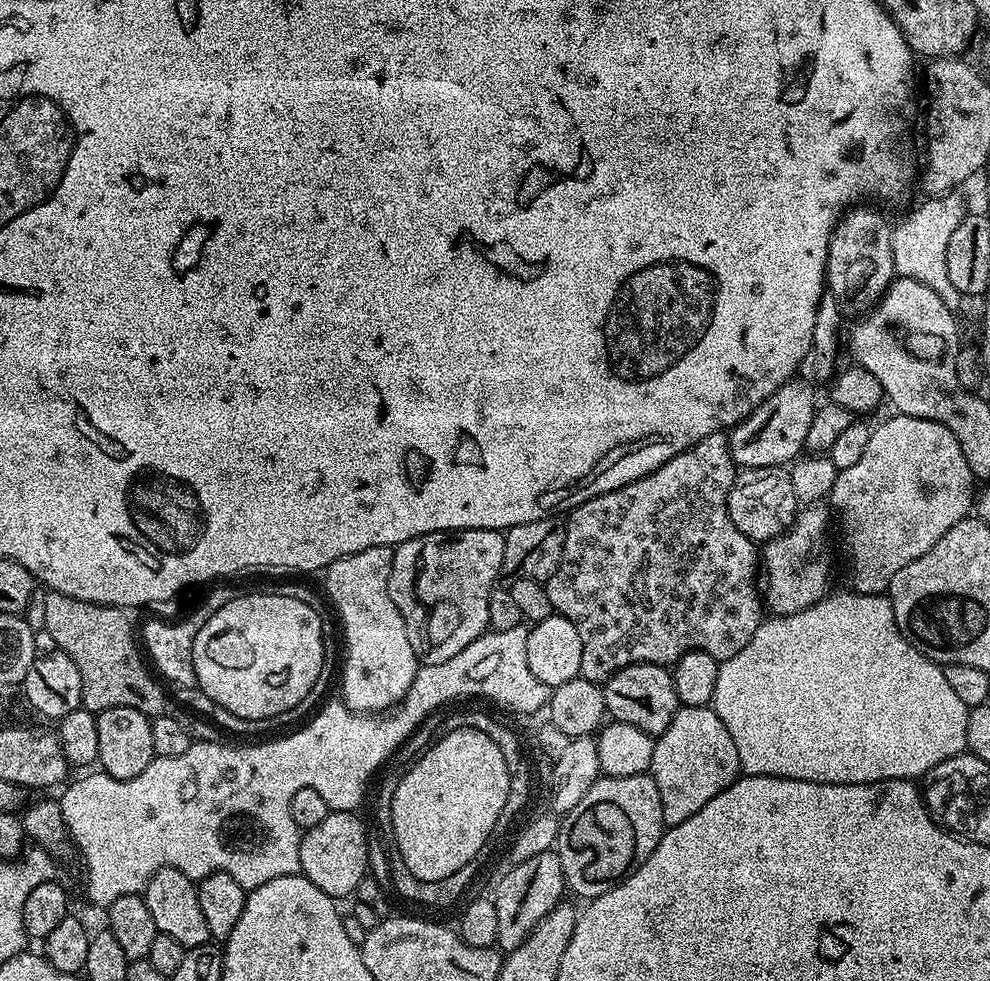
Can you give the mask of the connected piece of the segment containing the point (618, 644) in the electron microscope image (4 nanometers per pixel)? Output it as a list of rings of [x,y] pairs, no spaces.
[[[715,432],[706,438],[702,438],[702,442],[694,442],[694,446],[690,446],[682,454],[678,454],[674,458],[670,458],[670,462],[666,462],[662,466],[658,466],[658,470],[651,472],[649,476],[638,478],[634,482],[630,482],[626,486],[622,486],[618,490],[610,490],[606,494],[598,494],[594,498],[590,498],[586,502],[582,502],[577,508],[567,513],[566,523],[564,524],[564,549],[562,550],[562,562],[558,566],[558,570],[546,582],[548,593],[550,594],[550,606],[553,613],[558,616],[565,616],[570,622],[574,622],[574,626],[578,630],[578,638],[582,638],[582,666],[580,667],[580,676],[585,680],[595,680],[603,682],[612,676],[618,670],[622,670],[631,664],[662,664],[665,666],[675,665],[676,661],[682,658],[682,654],[690,651],[702,651],[710,654],[717,662],[723,662],[734,658],[734,654],[738,654],[738,650],[742,650],[742,646],[746,646],[746,642],[750,642],[750,638],[754,638],[754,630],[758,630],[758,626],[762,622],[760,616],[760,608],[762,612],[762,604],[756,601],[756,596],[752,593],[752,575],[758,572],[758,548],[750,538],[746,538],[746,534],[742,534],[738,530],[738,526],[734,526],[734,522],[730,522],[730,514],[728,513],[728,495],[734,486],[738,475],[738,466],[732,461],[730,454],[730,446],[728,445],[728,437],[724,432]]]

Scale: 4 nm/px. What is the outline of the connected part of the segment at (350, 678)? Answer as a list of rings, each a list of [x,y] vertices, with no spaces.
[[[370,546],[366,550],[358,550],[358,554],[338,558],[323,573],[324,588],[328,591],[337,614],[340,615],[340,624],[344,627],[344,644],[348,647],[348,657],[344,660],[342,700],[357,714],[384,714],[395,708],[404,699],[406,690],[410,690],[416,677],[418,661],[414,646],[410,646],[402,614],[398,614],[398,606],[394,606],[388,589],[392,554],[391,547]]]

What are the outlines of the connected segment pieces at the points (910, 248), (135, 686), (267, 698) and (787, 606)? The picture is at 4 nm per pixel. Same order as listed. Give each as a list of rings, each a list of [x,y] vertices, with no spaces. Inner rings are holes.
[[[953,190],[927,197],[914,212],[910,213],[900,224],[896,224],[892,231],[892,253],[894,254],[895,270],[899,277],[912,278],[922,282],[938,294],[938,298],[945,303],[946,308],[957,313],[964,303],[961,292],[956,290],[947,273],[946,249],[950,244],[950,237],[955,227],[967,215],[964,200],[960,192]]]
[[[49,591],[47,595],[44,628],[56,643],[53,645],[65,652],[74,666],[78,666],[78,674],[82,677],[82,707],[97,713],[126,706],[149,718],[165,715],[161,681],[150,671],[142,655],[137,629],[136,632],[132,629],[132,620],[128,617],[131,615],[123,608],[70,598],[61,592]]]
[[[252,592],[249,596],[237,594],[222,610],[214,610],[210,614],[210,622],[198,630],[198,638],[194,638],[194,650],[192,651],[192,661],[194,662],[194,674],[196,675],[196,687],[201,688],[222,710],[230,710],[243,720],[264,720],[276,712],[276,708],[296,708],[312,692],[312,687],[320,680],[320,671],[324,668],[324,624],[320,621],[320,616],[316,612],[308,612],[308,604],[304,600],[299,600],[296,596],[283,596],[280,592]]]
[[[817,502],[810,504],[799,509],[796,521],[792,523],[792,527],[787,532],[782,533],[777,540],[769,540],[763,545],[762,548],[762,576],[764,572],[764,580],[768,583],[768,604],[766,600],[766,608],[772,616],[789,616],[790,614],[796,614],[798,610],[806,610],[810,606],[817,604],[824,596],[829,595],[830,587],[828,583],[832,580],[832,560],[828,557],[828,516],[830,520],[830,508],[827,503]]]

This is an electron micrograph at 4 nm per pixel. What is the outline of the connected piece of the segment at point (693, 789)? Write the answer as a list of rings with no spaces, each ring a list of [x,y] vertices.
[[[711,706],[677,708],[670,726],[655,741],[650,775],[658,786],[658,798],[662,798],[665,825],[694,818],[710,798],[718,798],[741,775],[738,746],[734,746],[730,730],[722,726],[722,718]]]

